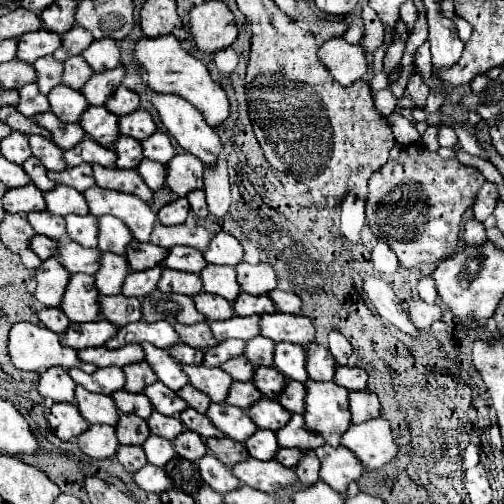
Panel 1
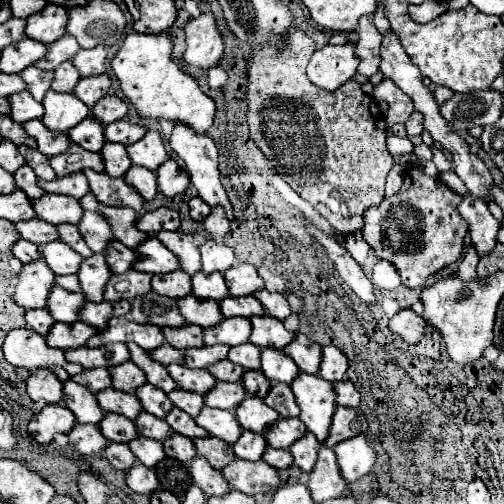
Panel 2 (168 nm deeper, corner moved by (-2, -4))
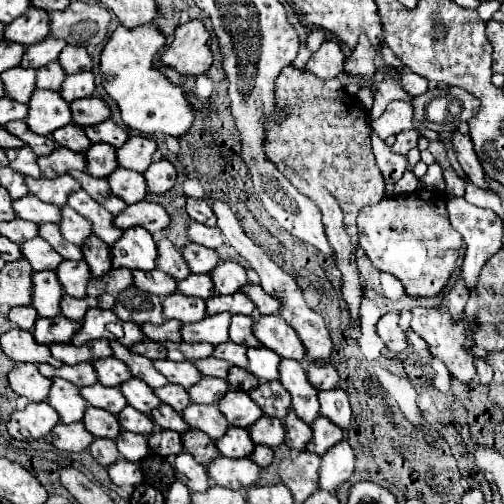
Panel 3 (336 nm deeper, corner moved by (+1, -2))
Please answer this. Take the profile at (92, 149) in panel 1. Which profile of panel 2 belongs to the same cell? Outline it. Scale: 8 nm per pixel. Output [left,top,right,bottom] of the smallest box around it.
[50,144,104,176]

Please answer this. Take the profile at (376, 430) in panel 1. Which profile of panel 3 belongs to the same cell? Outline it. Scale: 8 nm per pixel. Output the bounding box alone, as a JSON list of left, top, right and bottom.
[319,440,355,490]

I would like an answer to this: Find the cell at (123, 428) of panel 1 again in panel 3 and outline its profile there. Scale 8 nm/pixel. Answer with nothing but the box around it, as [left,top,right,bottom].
[83,406,121,440]

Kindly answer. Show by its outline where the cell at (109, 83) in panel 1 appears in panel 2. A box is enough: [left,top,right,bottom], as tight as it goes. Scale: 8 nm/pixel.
[74,74,112,108]

